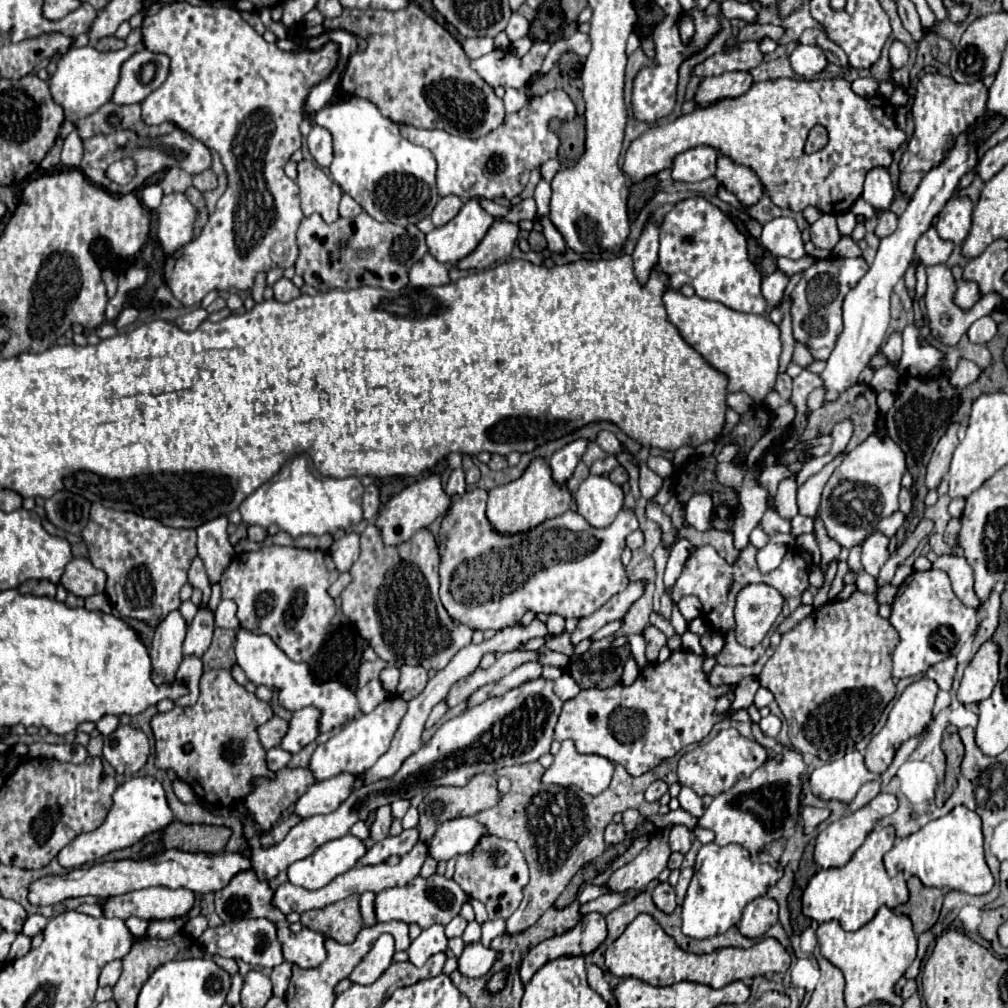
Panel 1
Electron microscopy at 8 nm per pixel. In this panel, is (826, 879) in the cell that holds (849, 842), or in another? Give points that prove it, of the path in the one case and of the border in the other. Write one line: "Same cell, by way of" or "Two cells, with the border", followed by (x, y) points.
Two cells, with the border (818, 869), (838, 868), (846, 865), (852, 858), (852, 855), (862, 846), (868, 833), (879, 823)

